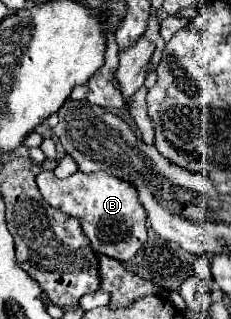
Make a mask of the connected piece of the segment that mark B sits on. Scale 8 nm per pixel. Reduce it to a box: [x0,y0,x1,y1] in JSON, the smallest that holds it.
[35,172,147,262]

